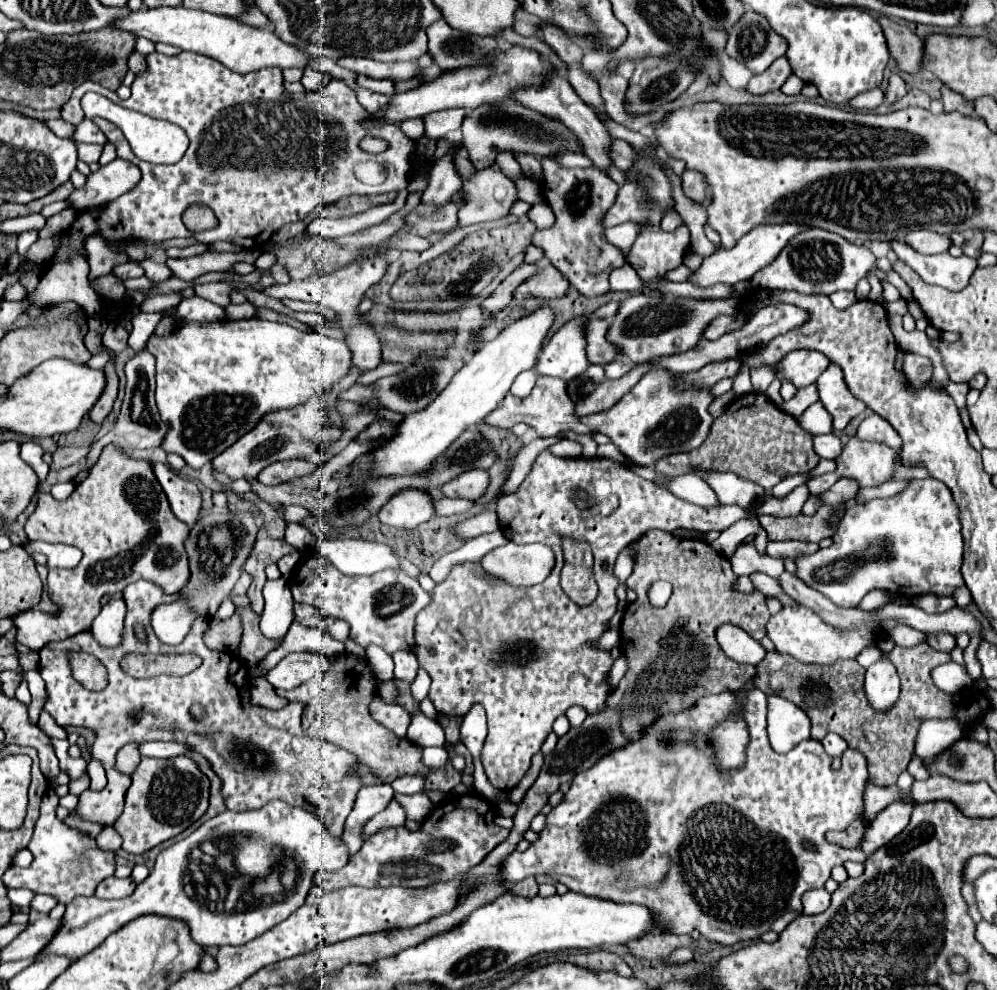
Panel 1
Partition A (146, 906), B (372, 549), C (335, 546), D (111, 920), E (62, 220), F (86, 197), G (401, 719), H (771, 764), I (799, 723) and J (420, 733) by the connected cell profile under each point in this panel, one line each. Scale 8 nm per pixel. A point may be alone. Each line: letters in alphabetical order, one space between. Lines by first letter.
A D
B C
E
F
G
H
I
J

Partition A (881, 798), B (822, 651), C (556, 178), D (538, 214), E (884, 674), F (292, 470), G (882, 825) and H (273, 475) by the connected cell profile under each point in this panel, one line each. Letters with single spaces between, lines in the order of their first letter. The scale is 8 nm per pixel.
A
B
C
D
E
F H
G

